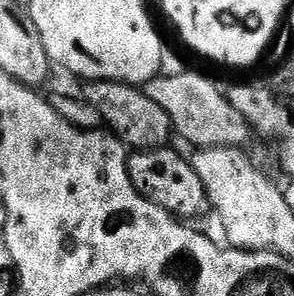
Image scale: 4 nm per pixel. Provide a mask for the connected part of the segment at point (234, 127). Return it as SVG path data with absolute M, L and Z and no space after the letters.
M184 72L181 76L155 76L143 85L146 98L151 98L170 114L175 135L181 136L188 144L193 144L193 149L202 148L235 148L244 146L250 137L248 123L230 106L227 95L219 92L204 76L195 76L192 72Z

